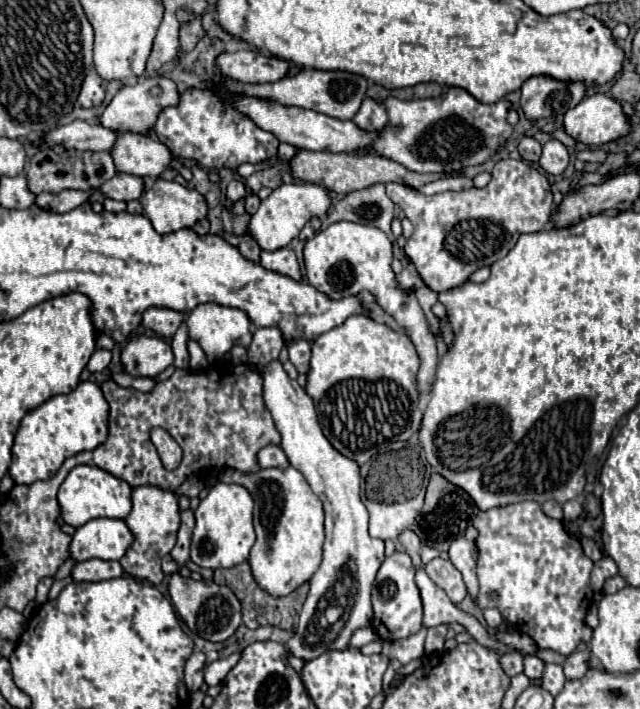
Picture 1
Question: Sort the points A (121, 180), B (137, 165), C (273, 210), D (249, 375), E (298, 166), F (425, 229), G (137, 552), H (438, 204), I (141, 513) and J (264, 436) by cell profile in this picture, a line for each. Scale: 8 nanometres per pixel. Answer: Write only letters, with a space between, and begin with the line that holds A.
A
B
C
D J
E
F H
G I

